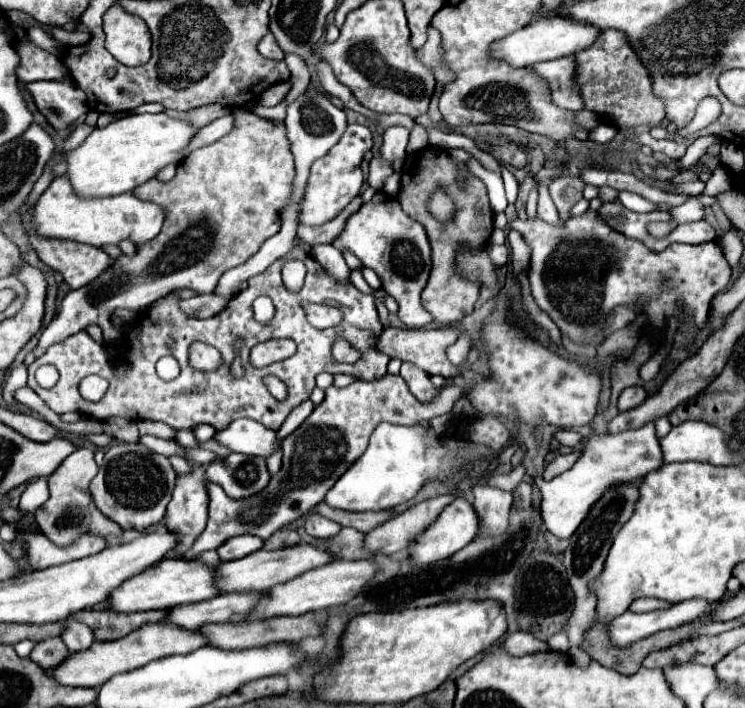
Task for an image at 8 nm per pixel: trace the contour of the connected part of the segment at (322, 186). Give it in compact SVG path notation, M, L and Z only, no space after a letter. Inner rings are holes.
M348 124L346 132L338 140L338 144L326 154L326 158L318 158L310 170L310 178L306 184L306 194L302 202L300 222L308 226L320 226L332 218L336 218L346 204L350 204L358 194L362 186L362 170L360 164L364 160L364 152L372 148L372 134L366 126L360 124Z

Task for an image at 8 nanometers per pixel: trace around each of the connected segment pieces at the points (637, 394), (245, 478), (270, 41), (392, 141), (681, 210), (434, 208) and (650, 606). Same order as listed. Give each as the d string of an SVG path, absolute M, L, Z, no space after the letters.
M630 386L630 388L624 388L620 398L618 398L618 410L624 412L624 410L630 410L634 406L638 406L640 402L646 400L646 390L642 386Z
M230 454L206 466L206 478L218 484L230 498L248 498L266 488L270 474L264 458Z
M266 34L258 44L259 52L268 59L283 60L284 51L279 47L274 34Z
M392 126L382 134L382 148L380 148L380 156L386 162L394 162L404 158L406 154L406 144L408 144L408 136L410 130L402 128L402 126Z
M698 198L686 200L682 206L670 208L668 214L672 216L672 224L684 224L684 222L698 222L704 218L704 204Z
M436 190L434 196L430 198L430 212L438 220L448 220L450 218L450 198L446 198L444 190Z
M640 598L630 604L630 612L652 612L652 610L664 610L670 608L672 604L666 604L664 600L654 600L654 598Z

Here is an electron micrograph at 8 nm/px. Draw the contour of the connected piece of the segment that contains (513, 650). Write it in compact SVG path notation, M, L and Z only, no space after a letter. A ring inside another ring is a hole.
M512 632L504 638L504 642L500 644L502 650L506 650L508 654L512 656L524 656L524 654L532 654L532 652L542 652L542 650L548 650L548 644L534 638L532 634L528 632Z

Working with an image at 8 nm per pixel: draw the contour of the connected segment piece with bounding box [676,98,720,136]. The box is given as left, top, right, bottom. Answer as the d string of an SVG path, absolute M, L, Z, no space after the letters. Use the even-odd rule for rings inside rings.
M704 98L700 102L698 110L696 110L694 120L684 129L676 131L676 134L682 136L692 134L703 129L704 126L708 126L710 122L714 122L718 116L720 116L720 104L718 104L718 100L716 98Z

